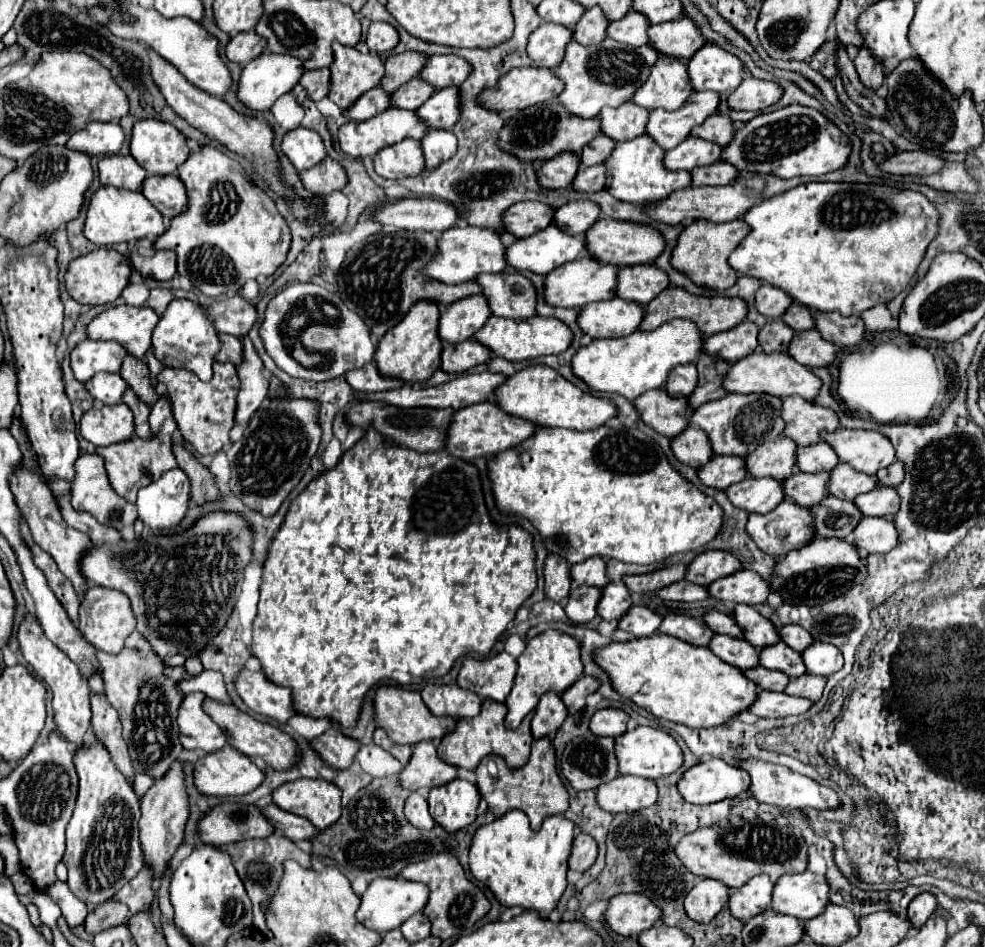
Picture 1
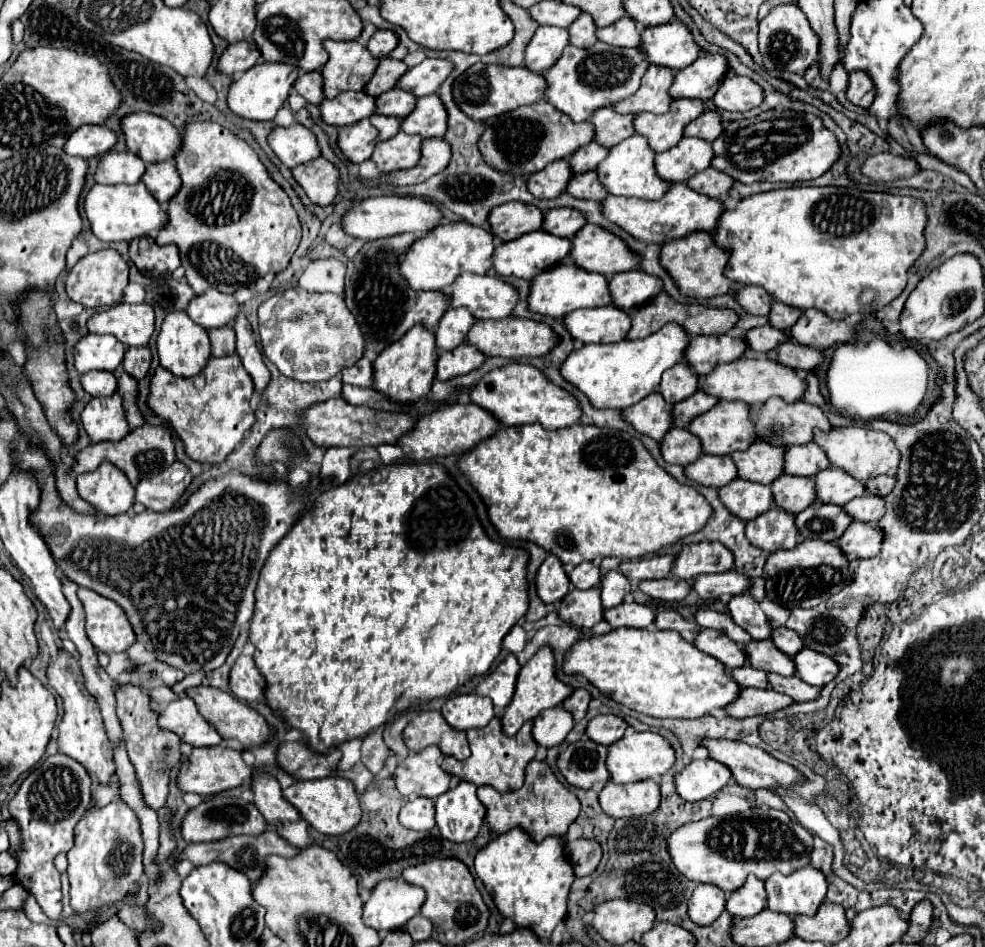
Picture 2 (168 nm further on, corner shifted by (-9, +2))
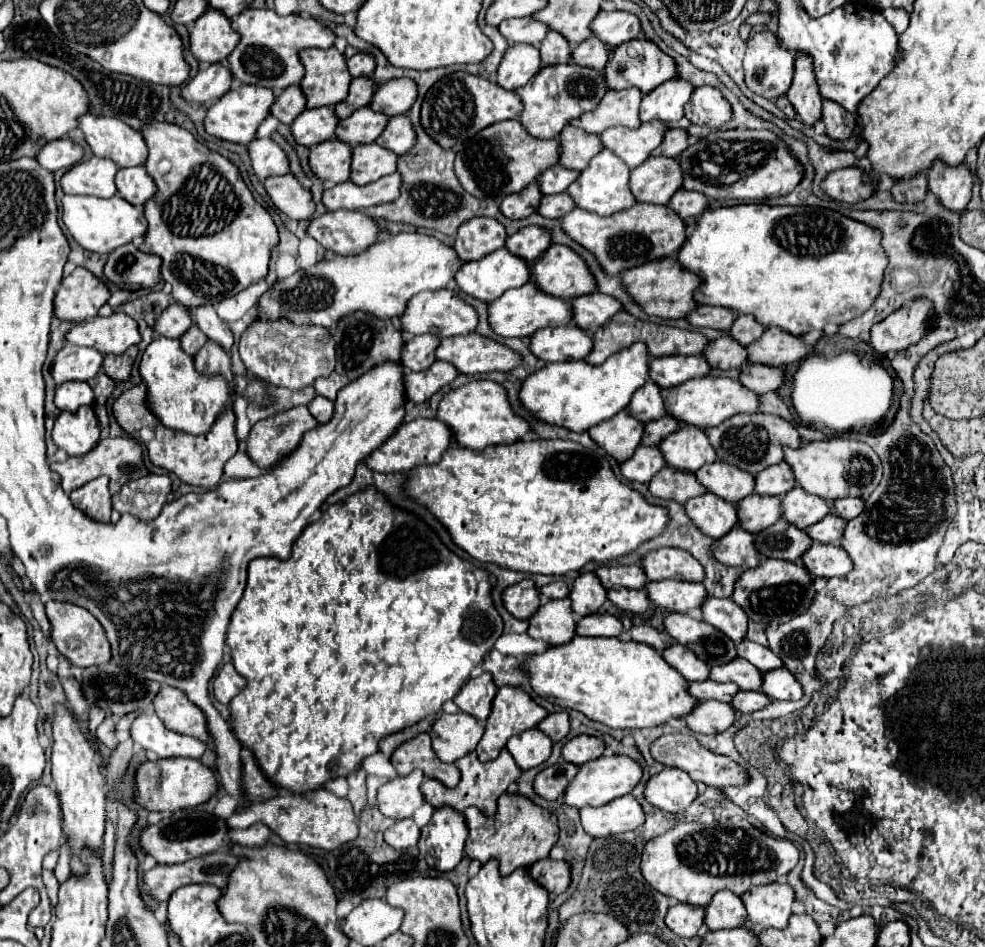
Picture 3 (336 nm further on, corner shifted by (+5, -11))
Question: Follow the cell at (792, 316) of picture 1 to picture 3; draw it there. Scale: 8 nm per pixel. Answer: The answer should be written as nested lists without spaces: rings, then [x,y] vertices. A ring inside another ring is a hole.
[[[736,316],[734,324],[732,324],[730,330],[728,330],[728,334],[730,334],[736,342],[740,342],[742,346],[748,346],[748,344],[752,344],[754,340],[758,340],[758,338],[762,336],[762,332],[764,332],[764,326],[758,324],[758,322],[754,320],[754,316]]]

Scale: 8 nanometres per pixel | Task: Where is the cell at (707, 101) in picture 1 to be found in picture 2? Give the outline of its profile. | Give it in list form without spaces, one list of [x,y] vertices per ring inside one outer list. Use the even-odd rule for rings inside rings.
[[[674,99],[670,111],[664,115],[640,113],[634,119],[636,133],[644,135],[650,147],[660,153],[674,147],[682,135],[684,127],[704,113],[704,103],[700,99]]]

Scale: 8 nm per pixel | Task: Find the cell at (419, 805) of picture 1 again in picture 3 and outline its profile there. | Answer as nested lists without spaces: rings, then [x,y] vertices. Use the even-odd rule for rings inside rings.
[[[406,818],[402,822],[392,824],[386,832],[384,832],[384,840],[392,846],[392,848],[412,848],[418,844],[420,838],[420,828],[416,826],[416,822],[412,818]]]

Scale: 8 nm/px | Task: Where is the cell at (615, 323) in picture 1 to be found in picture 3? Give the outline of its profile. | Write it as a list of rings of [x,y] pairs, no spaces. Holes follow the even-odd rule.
[[[562,326],[562,328],[544,328],[534,332],[530,338],[530,352],[542,362],[570,362],[582,360],[590,354],[592,336],[580,328]]]

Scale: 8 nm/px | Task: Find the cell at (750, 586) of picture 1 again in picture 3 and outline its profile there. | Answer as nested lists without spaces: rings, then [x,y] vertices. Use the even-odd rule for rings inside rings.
[[[680,580],[646,582],[644,590],[648,594],[648,600],[670,612],[688,612],[692,608],[698,608],[708,596],[702,584]]]

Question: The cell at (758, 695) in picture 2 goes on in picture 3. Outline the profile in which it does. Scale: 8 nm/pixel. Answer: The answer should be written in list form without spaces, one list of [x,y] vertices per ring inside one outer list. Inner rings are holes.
[[[706,700],[698,706],[694,706],[686,716],[684,722],[692,732],[700,734],[718,734],[732,726],[736,720],[736,712],[730,704],[722,704],[716,700]]]

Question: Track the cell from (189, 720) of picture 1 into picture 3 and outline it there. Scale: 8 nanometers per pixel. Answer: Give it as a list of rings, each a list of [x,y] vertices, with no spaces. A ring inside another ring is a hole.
[[[142,712],[130,726],[130,736],[144,750],[154,752],[158,758],[170,756],[188,756],[200,758],[206,750],[206,744],[194,736],[184,736],[168,730],[156,714]]]

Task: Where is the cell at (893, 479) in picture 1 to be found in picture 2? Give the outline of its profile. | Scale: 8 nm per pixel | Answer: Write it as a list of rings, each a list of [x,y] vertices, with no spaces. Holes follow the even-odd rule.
[[[880,475],[876,479],[866,481],[866,491],[880,495],[880,497],[886,497],[894,485],[896,485],[896,475]]]

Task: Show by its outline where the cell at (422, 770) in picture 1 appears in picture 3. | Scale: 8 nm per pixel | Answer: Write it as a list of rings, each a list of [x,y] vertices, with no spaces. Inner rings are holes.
[[[420,770],[410,772],[408,776],[398,776],[396,780],[386,782],[378,790],[378,808],[386,818],[404,820],[414,814],[416,808],[424,804],[424,796],[420,792],[424,774]]]

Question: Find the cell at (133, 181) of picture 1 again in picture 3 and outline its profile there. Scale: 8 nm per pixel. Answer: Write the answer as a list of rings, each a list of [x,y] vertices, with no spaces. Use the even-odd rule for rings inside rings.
[[[92,156],[90,160],[82,160],[74,164],[60,178],[60,186],[64,194],[92,194],[100,198],[110,198],[116,194],[114,176],[118,166],[112,160]]]

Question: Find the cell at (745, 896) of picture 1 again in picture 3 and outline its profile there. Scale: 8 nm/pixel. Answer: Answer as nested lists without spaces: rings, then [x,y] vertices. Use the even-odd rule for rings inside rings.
[[[728,890],[718,892],[712,902],[704,908],[704,924],[708,930],[724,930],[724,928],[738,928],[746,920],[746,906],[742,900]]]

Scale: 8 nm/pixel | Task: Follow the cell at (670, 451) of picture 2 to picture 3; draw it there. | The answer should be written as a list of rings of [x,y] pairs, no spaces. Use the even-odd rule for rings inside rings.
[[[638,446],[634,456],[630,456],[628,460],[624,460],[620,464],[620,472],[624,474],[624,478],[628,480],[636,480],[636,482],[650,482],[650,478],[664,468],[664,460],[662,460],[662,452],[652,446]]]

